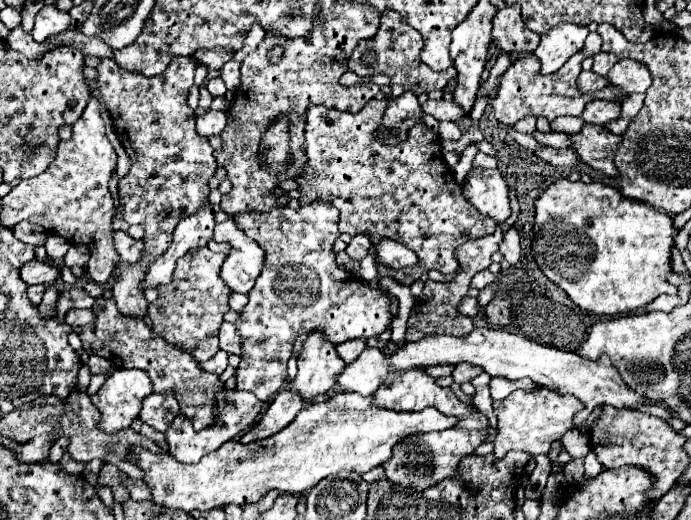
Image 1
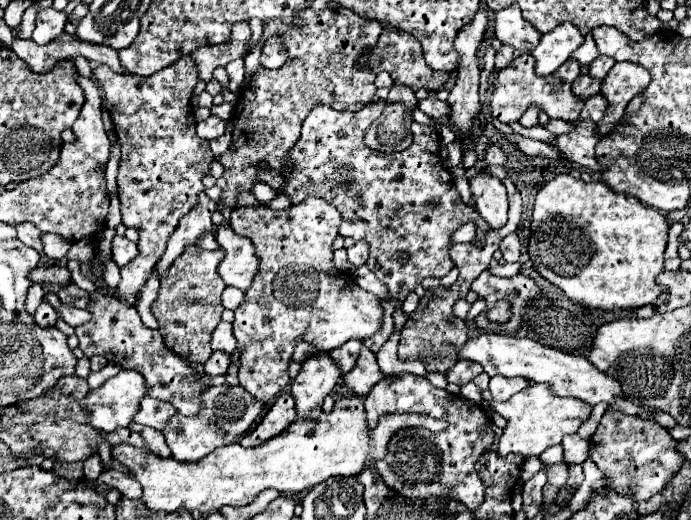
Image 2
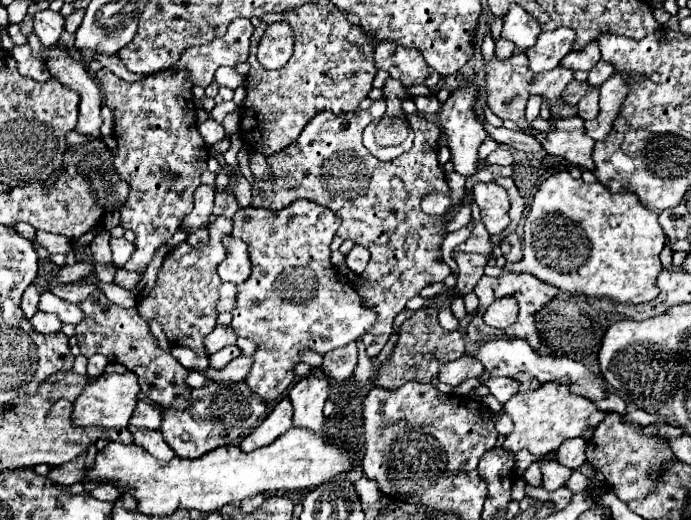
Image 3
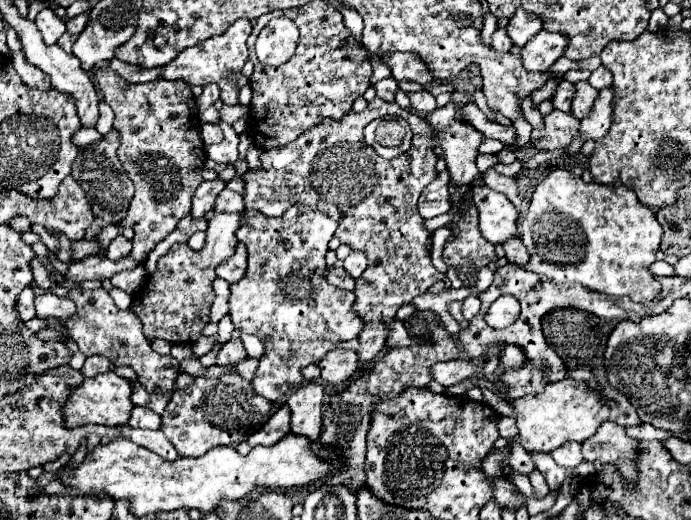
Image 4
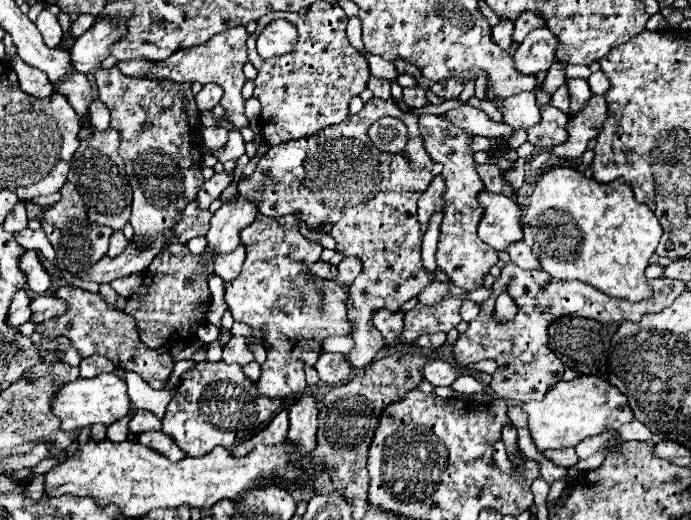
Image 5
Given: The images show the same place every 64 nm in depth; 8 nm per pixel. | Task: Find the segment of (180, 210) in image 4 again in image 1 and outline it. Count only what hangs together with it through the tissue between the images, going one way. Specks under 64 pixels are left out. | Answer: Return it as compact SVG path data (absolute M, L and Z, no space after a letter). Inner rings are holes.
M188 56L174 58L168 68L156 78L128 72L120 68L112 58L100 60L96 70L104 106L110 112L114 130L132 160L128 176L120 180L124 220L128 224L144 224L146 230L146 250L142 254L142 260L118 278L112 292L124 316L136 316L138 320L144 320L148 314L148 302L140 288L144 272L168 248L176 224L208 204L208 180L216 174L218 164L208 138L198 136L194 128L194 110L186 102L188 90L194 84L194 60L190 60Z

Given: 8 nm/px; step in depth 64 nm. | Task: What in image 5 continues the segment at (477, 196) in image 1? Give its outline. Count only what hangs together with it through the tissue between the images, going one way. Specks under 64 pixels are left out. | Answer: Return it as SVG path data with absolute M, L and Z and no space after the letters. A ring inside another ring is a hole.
M488 190L480 192L478 200L484 208L484 216L478 224L478 236L486 244L490 244L494 250L506 250L508 244L522 240L522 212L516 202L504 194L494 194Z

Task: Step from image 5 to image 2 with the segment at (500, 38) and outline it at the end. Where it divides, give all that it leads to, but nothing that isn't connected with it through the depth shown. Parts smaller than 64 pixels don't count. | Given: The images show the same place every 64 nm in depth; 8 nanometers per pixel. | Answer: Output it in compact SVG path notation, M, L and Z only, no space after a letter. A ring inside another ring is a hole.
M502 46L498 52L496 52L496 70L504 70L510 62L514 60L514 50L510 46Z

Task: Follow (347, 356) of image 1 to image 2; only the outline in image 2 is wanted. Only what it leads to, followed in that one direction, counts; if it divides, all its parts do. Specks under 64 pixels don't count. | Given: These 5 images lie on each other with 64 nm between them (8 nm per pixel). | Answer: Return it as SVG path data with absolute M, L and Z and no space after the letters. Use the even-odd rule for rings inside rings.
M350 340L348 344L342 344L340 348L334 348L330 352L330 356L338 362L338 366L342 368L342 372L348 372L348 370L354 368L360 348L362 348L362 340Z

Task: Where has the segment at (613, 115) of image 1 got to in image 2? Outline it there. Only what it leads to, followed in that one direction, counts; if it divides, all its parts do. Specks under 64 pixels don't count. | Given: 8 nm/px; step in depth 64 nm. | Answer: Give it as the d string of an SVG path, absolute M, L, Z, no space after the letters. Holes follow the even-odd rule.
M596 94L596 96L592 96L592 98L588 98L588 100L586 100L586 104L584 104L584 108L582 108L580 118L582 118L582 120L600 122L600 120L604 118L606 110L608 110L608 102L606 102L600 94Z

